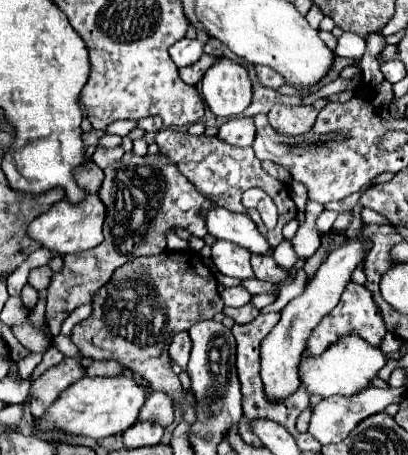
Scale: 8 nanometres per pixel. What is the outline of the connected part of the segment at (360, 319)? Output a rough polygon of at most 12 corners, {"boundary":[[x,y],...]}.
{"boundary":[[349,282],[313,328],[307,350],[321,354],[355,332],[379,346],[387,332],[371,292]]}

